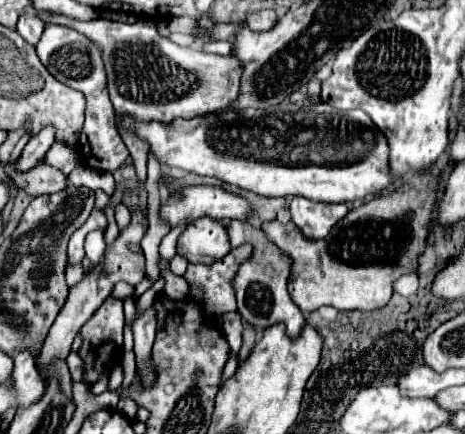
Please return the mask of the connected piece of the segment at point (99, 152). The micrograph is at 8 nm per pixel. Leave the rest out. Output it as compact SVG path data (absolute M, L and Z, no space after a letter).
M45 26L45 32L37 44L37 54L45 68L65 86L75 88L85 94L87 100L87 110L85 110L85 126L83 134L89 144L89 154L85 156L87 166L91 168L105 168L105 170L115 170L129 158L129 150L123 144L121 136L117 134L113 126L113 106L107 94L107 82L105 82L105 68L101 62L101 54L97 46L85 38L83 34L63 28L63 26Z

